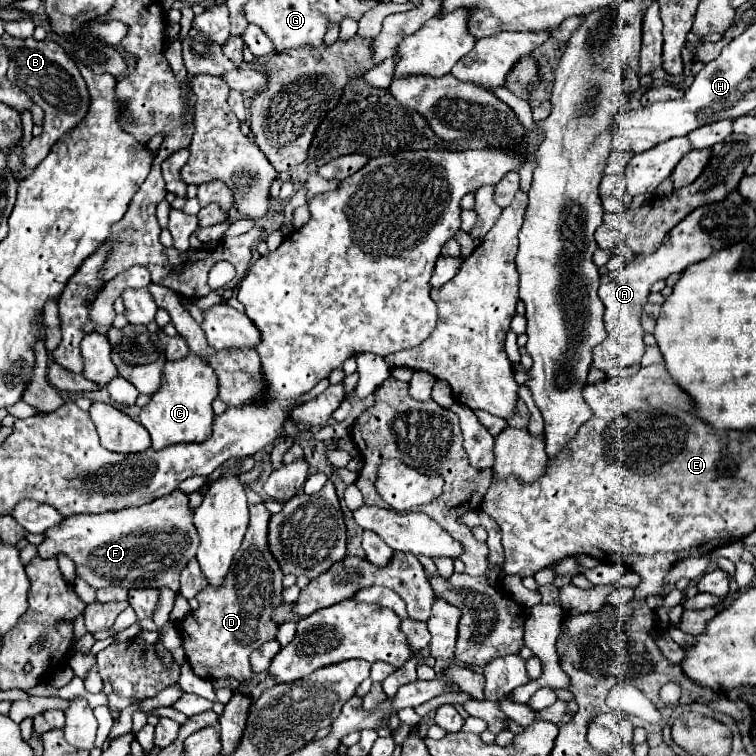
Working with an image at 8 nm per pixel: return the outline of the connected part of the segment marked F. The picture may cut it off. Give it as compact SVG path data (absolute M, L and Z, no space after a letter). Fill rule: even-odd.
M180 489L142 507L102 515L72 515L48 531L46 541L38 545L38 555L68 555L76 563L76 573L94 589L118 585L126 589L170 587L178 591L180 571L196 557L200 543L192 515L188 497Z

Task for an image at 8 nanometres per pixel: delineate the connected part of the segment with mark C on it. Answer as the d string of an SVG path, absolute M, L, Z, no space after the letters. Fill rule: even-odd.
M188 353L184 359L166 361L162 373L162 387L156 391L148 405L140 411L140 423L152 437L154 449L164 449L176 443L200 443L206 441L212 433L212 401L218 397L218 377L214 369L206 365L194 353Z

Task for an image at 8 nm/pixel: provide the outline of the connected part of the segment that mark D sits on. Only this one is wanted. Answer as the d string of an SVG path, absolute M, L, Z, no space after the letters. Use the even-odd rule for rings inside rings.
M264 503L250 507L250 525L224 585L220 589L200 591L200 607L186 615L184 621L176 623L184 639L186 659L192 671L202 679L236 677L242 685L248 683L254 677L248 661L250 653L276 637L278 625L270 619L270 615L282 603L284 575L266 545L268 519L270 513Z

